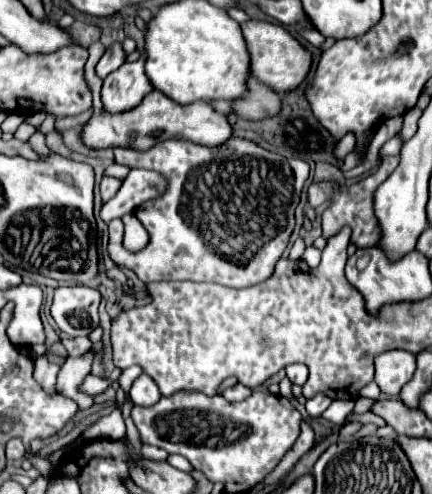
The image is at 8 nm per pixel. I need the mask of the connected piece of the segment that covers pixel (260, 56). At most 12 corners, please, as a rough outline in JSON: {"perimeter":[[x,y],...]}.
{"perimeter":[[282,25],[242,31],[252,75],[276,93],[298,89],[312,53]]}

